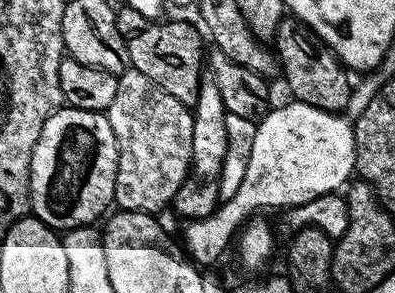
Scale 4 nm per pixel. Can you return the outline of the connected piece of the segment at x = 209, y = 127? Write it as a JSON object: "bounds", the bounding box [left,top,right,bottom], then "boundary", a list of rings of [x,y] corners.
{"bounds":[170,77,227,221],"boundary":[[[210,77],[200,78],[197,101],[193,108],[193,153],[191,154],[191,171],[185,177],[181,189],[177,189],[171,198],[170,206],[183,221],[207,218],[221,204],[219,197],[219,171],[225,161],[227,110],[221,101],[221,93],[217,93],[217,85]]]}

